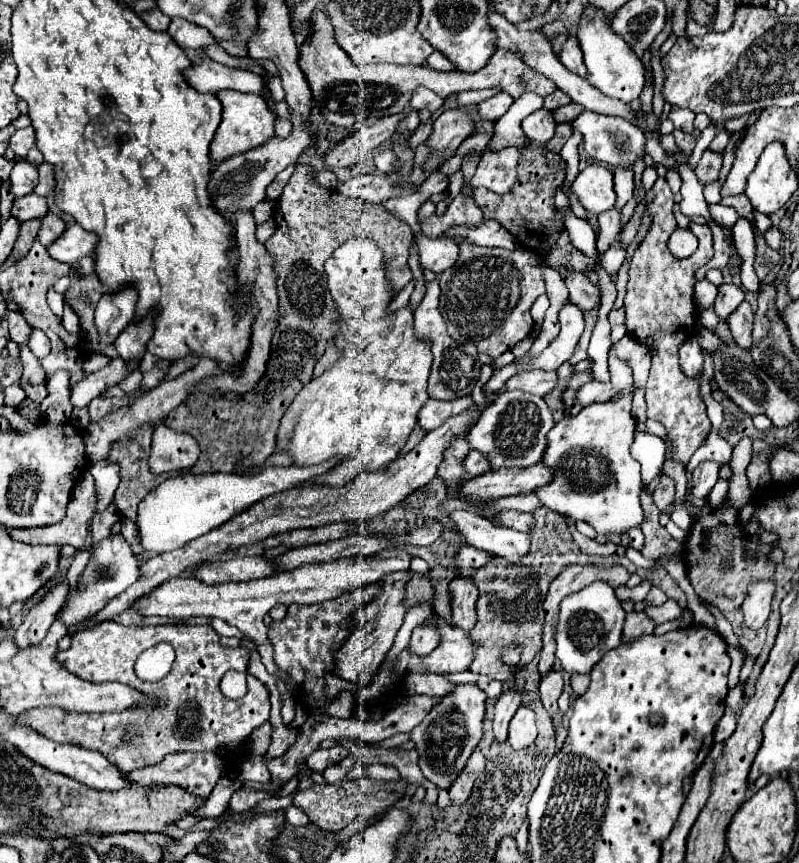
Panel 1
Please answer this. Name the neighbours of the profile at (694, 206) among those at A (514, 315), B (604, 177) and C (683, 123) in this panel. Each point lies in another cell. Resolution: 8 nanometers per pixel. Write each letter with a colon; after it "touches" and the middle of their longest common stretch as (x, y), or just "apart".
A: apart
B: apart
C: apart

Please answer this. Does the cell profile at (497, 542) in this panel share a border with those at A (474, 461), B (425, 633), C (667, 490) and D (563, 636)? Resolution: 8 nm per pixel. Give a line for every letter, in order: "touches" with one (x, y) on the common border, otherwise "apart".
A: apart
B: apart
C: apart
D: apart

